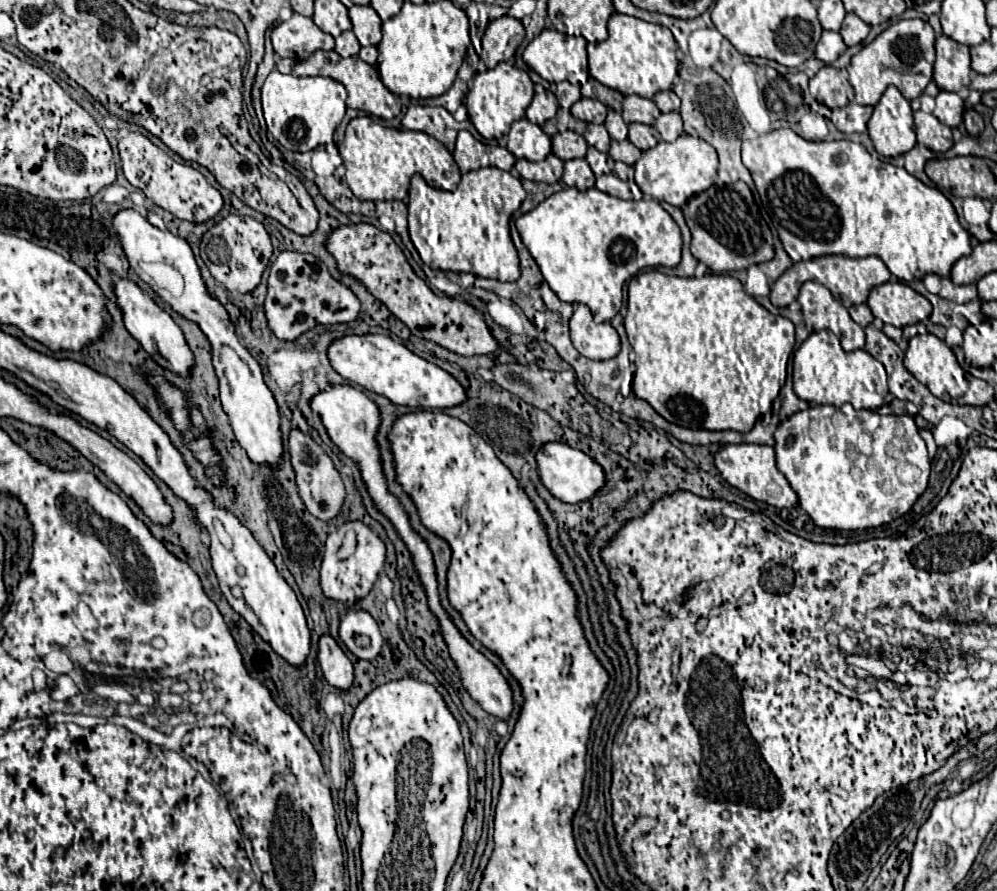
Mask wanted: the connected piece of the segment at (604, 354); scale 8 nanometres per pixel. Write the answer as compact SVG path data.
M575 304L569 322L573 346L589 360L609 360L619 354L619 334L609 322L597 324L585 304Z

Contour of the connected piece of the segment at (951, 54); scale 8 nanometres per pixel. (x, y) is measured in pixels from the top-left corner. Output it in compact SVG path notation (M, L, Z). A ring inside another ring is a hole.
M937 36L935 40L935 66L933 66L933 82L939 90L959 92L971 82L971 66L969 66L969 48L951 40L949 36Z

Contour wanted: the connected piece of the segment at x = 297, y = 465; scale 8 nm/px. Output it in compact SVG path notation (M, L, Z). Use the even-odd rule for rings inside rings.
M293 428L289 432L289 456L291 456L291 466L295 470L297 490L299 490L299 496L303 500L305 508L319 520L335 518L347 498L347 492L345 492L345 484L343 484L339 472L335 470L331 458L327 456L327 452L311 436L301 432L299 428Z

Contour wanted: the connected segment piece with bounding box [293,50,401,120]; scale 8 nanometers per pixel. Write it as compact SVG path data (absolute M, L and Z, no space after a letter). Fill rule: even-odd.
M319 50L315 54L311 54L309 58L301 60L295 64L293 68L295 76L329 76L337 82L341 82L347 88L347 106L349 108L357 108L363 110L375 118L395 118L401 112L401 100L397 94L393 94L391 90L387 90L379 78L379 72L375 66L369 66L367 62L359 60L359 56L349 56L349 58L341 58L335 50L325 52Z

